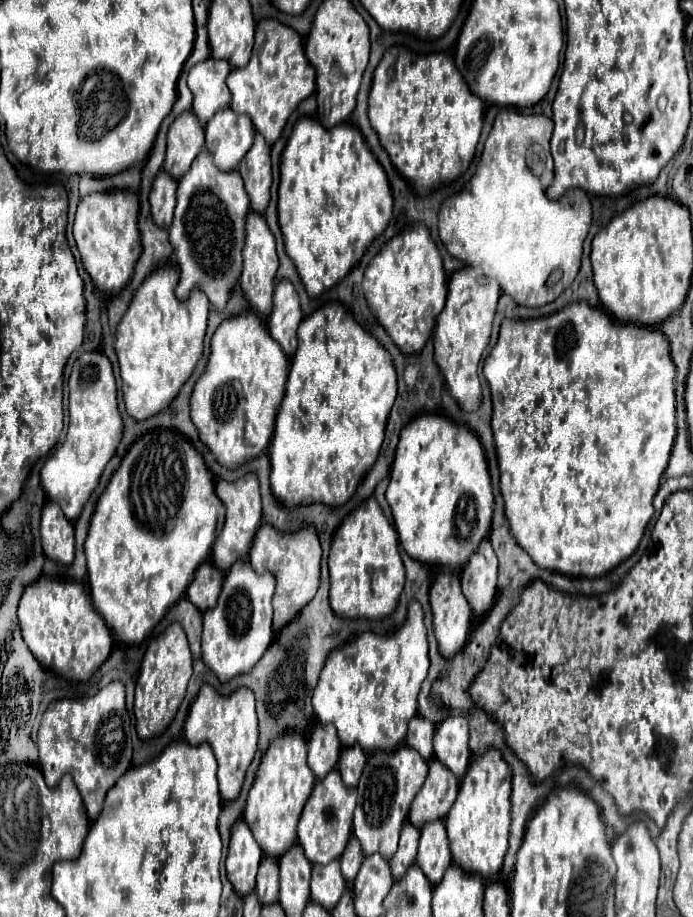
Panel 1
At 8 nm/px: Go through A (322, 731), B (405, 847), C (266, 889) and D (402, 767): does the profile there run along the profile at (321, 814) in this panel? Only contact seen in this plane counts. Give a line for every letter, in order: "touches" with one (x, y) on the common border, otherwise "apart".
A: touches (326, 774)
B: apart
C: apart
D: touches (353, 811)

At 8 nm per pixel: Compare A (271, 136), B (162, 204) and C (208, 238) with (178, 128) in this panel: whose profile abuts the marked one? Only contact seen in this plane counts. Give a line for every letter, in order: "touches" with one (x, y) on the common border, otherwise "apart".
A: apart
B: touches (169, 175)
C: touches (192, 162)

